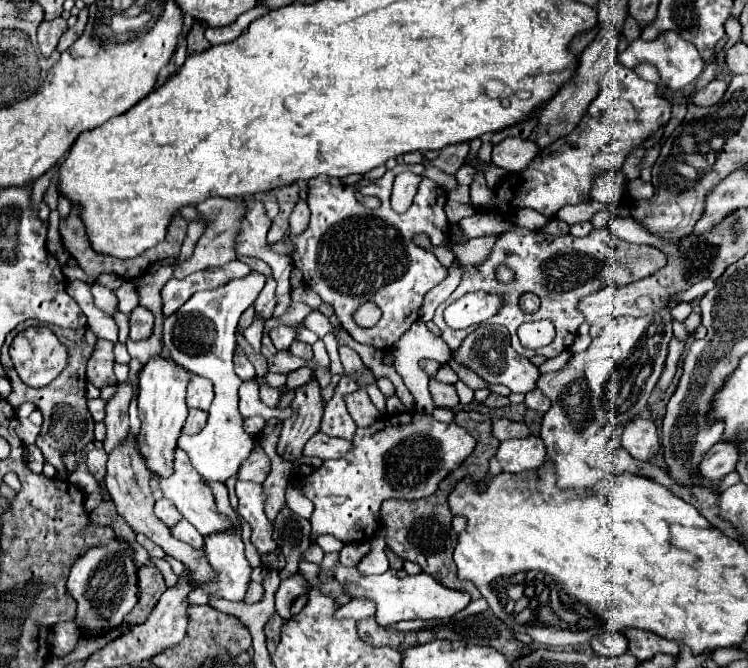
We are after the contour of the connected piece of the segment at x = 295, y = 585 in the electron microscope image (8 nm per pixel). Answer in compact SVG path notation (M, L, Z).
M299 574L291 576L289 580L281 582L277 592L275 592L275 610L281 618L289 620L291 616L295 616L297 612L301 612L301 608L307 604L307 580L301 578Z

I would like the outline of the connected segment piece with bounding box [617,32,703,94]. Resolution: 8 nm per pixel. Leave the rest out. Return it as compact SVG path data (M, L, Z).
M663 32L663 36L659 36L653 42L637 38L627 46L627 50L623 50L618 54L617 61L626 68L631 68L631 70L635 66L639 66L641 62L653 64L659 72L661 86L665 90L669 90L669 94L675 94L677 90L685 88L687 84L691 84L703 72L703 60L701 60L697 48L693 48L693 44L681 40L681 36L677 36L677 32Z

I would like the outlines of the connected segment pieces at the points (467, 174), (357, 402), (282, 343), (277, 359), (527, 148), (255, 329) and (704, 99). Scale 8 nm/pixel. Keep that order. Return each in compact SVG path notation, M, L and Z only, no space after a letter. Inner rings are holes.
M463 164L461 168L459 168L459 172L455 174L455 178L457 178L457 182L459 184L471 184L473 180L475 180L475 168L473 166L469 166L469 164Z
M357 390L349 396L345 396L345 402L347 402L347 410L353 416L353 420L357 422L357 426L363 428L363 426L369 426L379 420L379 412L373 406L373 402L365 390Z
M277 326L277 328L273 328L269 336L271 336L275 348L279 348L279 350L289 348L291 342L295 340L295 330L297 330L295 326Z
M277 352L275 356L269 358L269 370L279 372L279 374L289 374L301 366L307 366L303 360L287 354L287 352Z
M511 136L511 138L505 138L503 142L499 142L497 146L493 146L491 162L509 172L521 172L533 162L533 158L539 152L541 152L541 148L537 148L535 144L529 144L527 138Z
M257 316L255 318L255 322L245 330L245 338L249 340L249 344L255 348L255 352L257 350L261 350L261 336L263 336L263 328L265 328L265 318L261 318L261 316Z
M715 78L715 80L711 80L705 88L695 90L695 92L691 94L691 102L693 102L695 106L713 106L713 104L717 104L717 102L723 98L725 90L727 90L727 82Z

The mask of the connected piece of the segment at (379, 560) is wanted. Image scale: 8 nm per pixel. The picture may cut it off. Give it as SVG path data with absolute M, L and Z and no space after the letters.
M377 534L371 540L371 552L357 564L357 568L363 574L381 574L389 568L389 560L385 556L385 548L387 548L387 540L383 534Z

